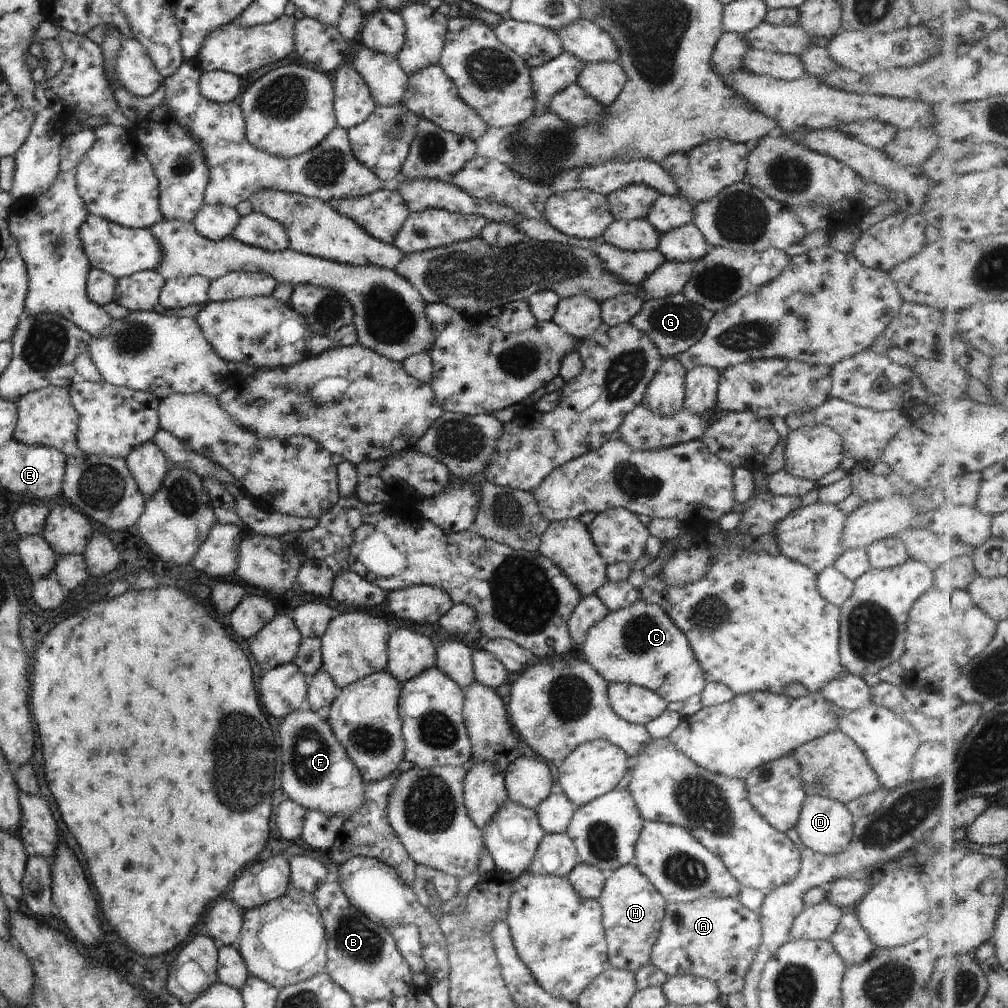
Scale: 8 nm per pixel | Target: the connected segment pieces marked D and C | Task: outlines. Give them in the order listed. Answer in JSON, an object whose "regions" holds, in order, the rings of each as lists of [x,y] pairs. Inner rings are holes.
{"regions":[[[[807,795],[794,830],[803,847],[818,854],[838,854],[843,852],[851,840],[854,821],[843,803],[816,795]]],[[[642,599],[625,608],[608,611],[601,620],[587,628],[585,642],[575,647],[575,652],[607,683],[641,686],[655,692],[665,703],[685,703],[693,695],[699,695],[706,683],[685,634],[657,604]]]]}

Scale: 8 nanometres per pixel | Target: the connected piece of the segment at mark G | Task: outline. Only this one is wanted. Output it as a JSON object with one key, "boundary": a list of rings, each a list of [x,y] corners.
{"boundary":[[[678,293],[643,300],[639,312],[629,320],[629,324],[637,332],[647,336],[651,344],[657,348],[662,359],[665,360],[685,352],[687,348],[698,342],[705,333],[711,316],[713,313],[705,310],[703,306],[690,302],[682,293]]]}

